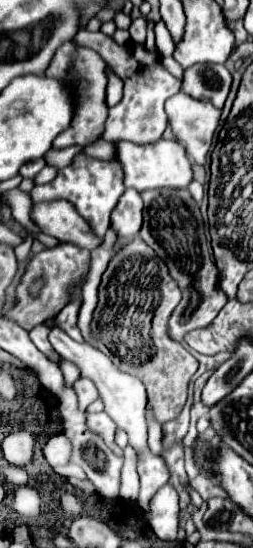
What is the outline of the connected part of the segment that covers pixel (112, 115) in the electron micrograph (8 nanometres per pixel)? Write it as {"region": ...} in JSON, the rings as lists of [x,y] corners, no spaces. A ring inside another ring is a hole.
{"region":[[[78,30],[74,40],[80,46],[90,46],[92,50],[100,52],[102,58],[106,58],[106,64],[124,80],[124,92],[122,100],[114,107],[109,108],[108,118],[104,124],[104,134],[102,138],[108,142],[118,142],[118,140],[128,140],[136,144],[148,144],[150,138],[152,142],[162,138],[162,132],[168,126],[168,116],[164,112],[164,102],[180,92],[180,80],[170,76],[162,62],[158,60],[158,54],[150,54],[144,46],[140,44],[130,44],[130,46],[118,46],[110,36],[102,32],[88,32],[88,30]]]}

